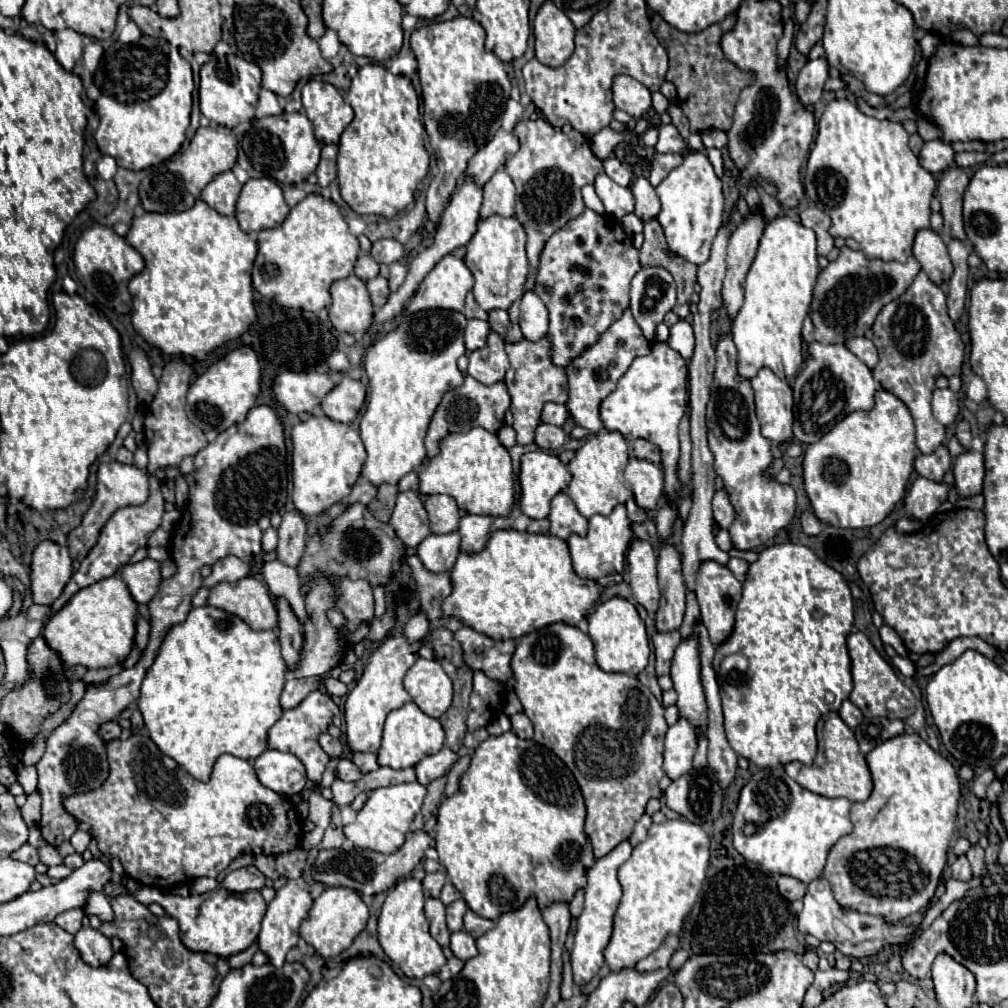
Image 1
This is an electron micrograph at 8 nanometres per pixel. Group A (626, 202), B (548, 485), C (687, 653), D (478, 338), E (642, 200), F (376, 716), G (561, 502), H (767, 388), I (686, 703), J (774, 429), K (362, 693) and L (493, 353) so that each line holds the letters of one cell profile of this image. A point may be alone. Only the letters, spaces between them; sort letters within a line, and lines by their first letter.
A
B
C I
D
E
F K
G
H J
L

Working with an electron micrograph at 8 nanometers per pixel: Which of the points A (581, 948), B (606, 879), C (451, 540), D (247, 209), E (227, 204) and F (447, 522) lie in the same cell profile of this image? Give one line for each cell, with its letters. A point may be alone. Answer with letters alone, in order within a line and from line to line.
A B
C
D
E
F

